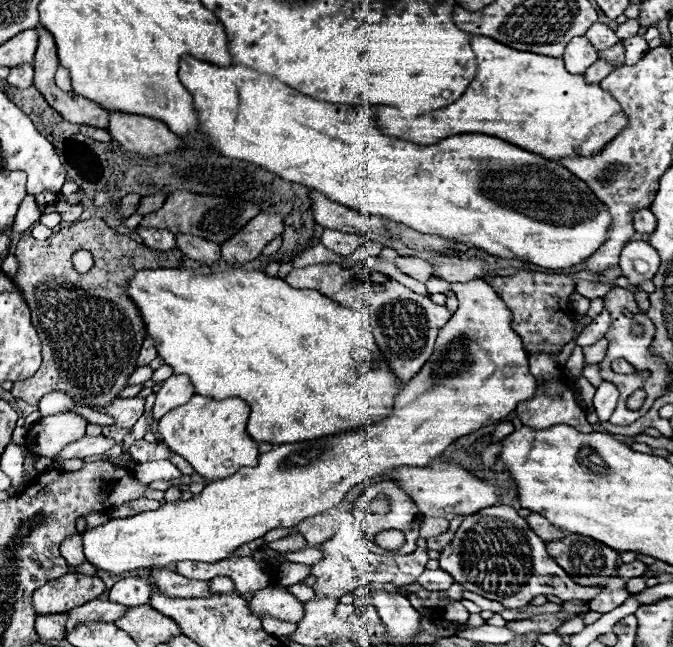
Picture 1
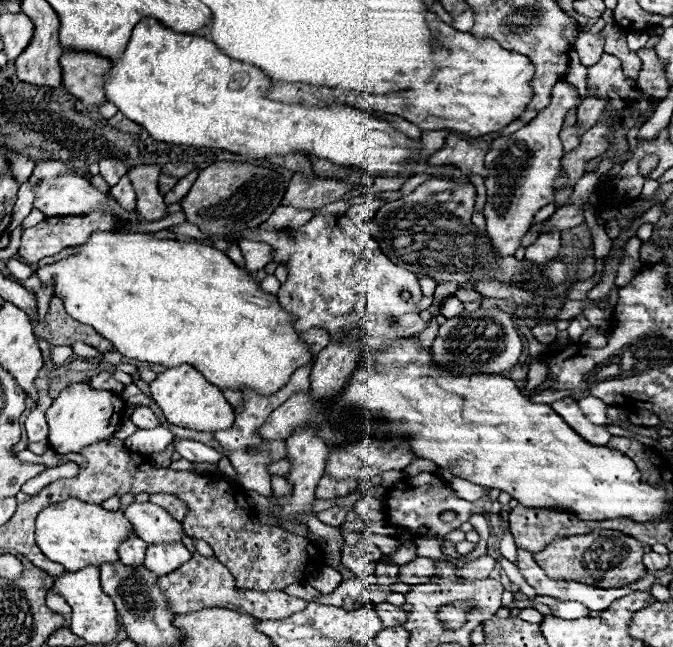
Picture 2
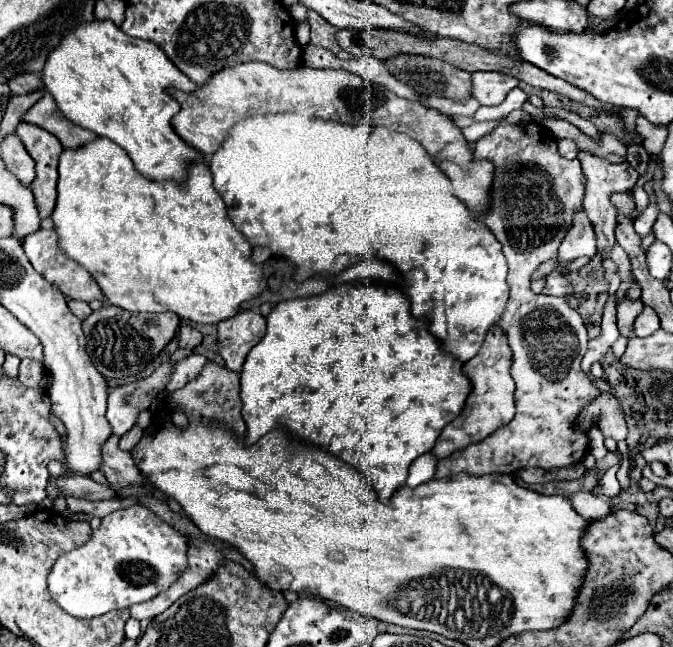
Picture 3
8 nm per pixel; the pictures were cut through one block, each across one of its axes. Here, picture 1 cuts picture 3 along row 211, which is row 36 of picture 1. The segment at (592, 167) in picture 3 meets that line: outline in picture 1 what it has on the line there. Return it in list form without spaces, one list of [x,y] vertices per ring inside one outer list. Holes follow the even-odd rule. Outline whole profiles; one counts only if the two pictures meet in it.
[[[600,22],[592,24],[592,28],[586,32],[586,38],[598,52],[620,42],[620,38],[614,34],[614,30],[610,30],[606,24],[600,24]]]

